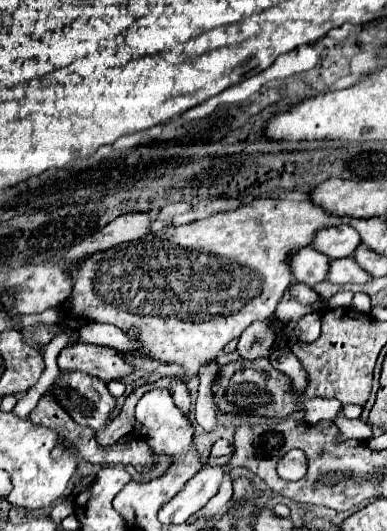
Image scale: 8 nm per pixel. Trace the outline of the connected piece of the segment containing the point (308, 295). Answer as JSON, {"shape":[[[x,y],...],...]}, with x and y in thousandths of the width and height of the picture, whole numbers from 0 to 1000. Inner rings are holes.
{"shape":[[[752,535],[747,550],[752,550],[752,557],[757,557],[767,569],[778,569],[778,573],[809,573],[809,569],[824,565],[824,557],[809,550],[809,542],[783,539],[783,535]]]}

